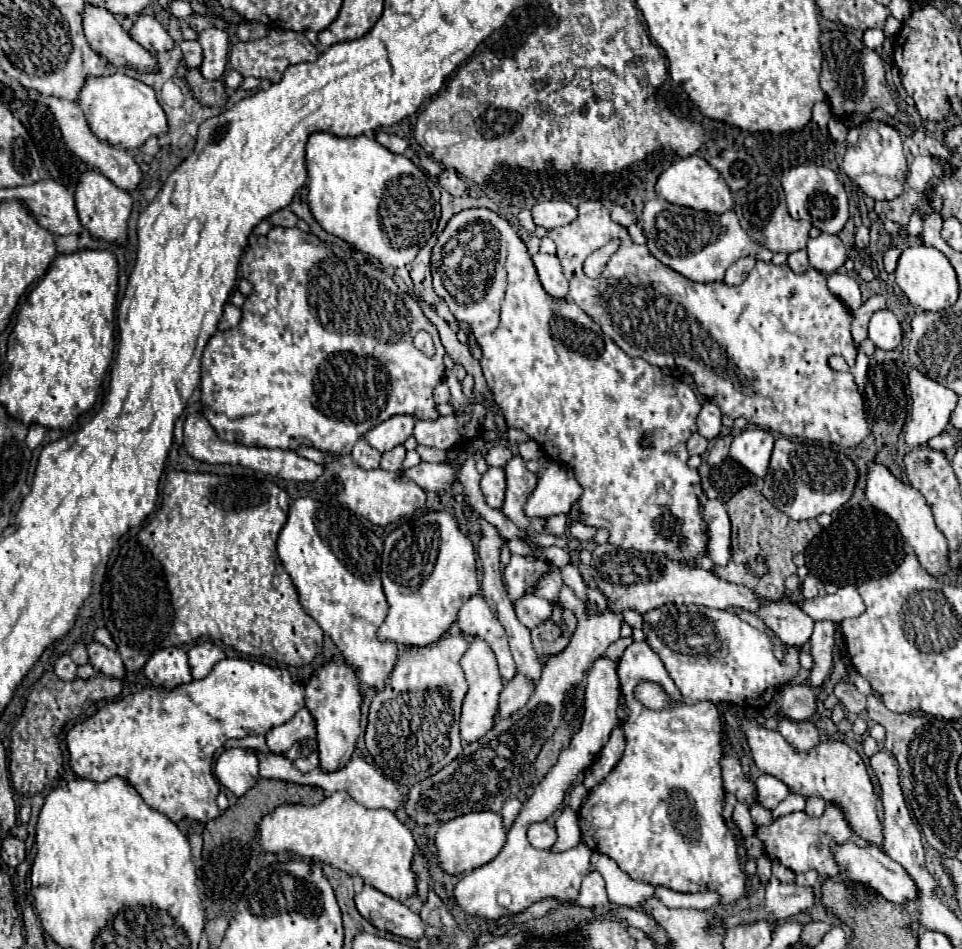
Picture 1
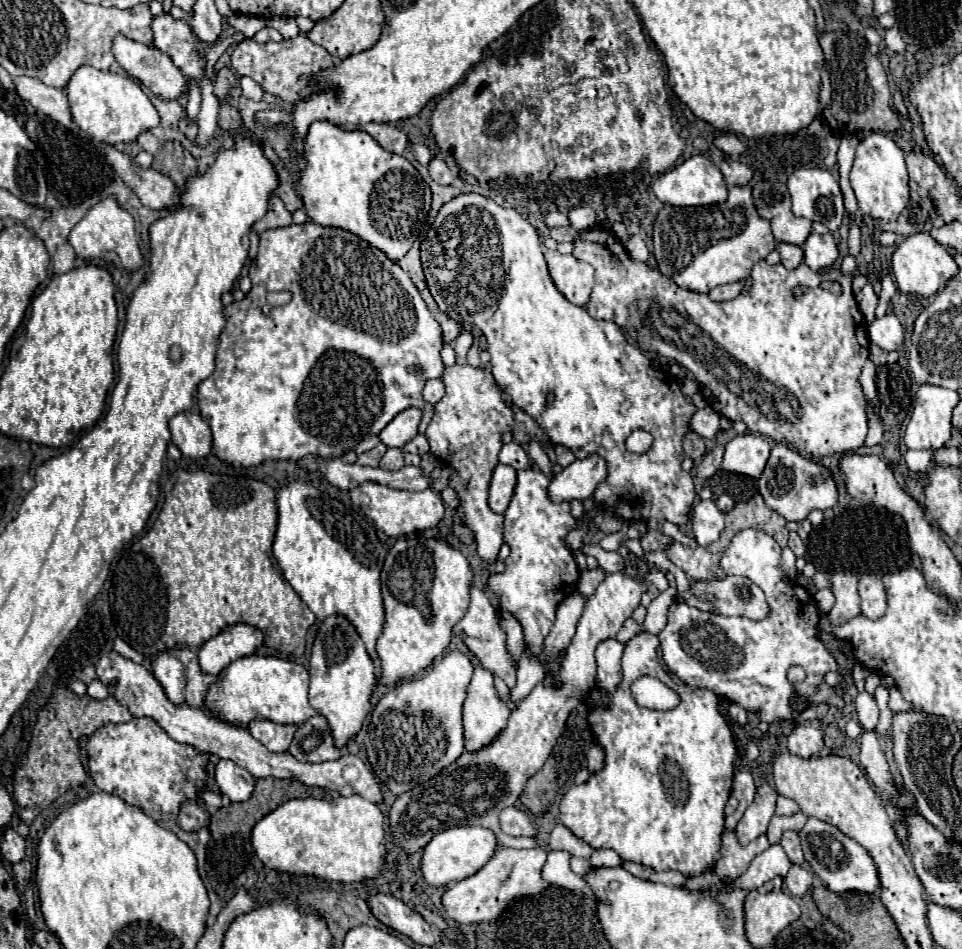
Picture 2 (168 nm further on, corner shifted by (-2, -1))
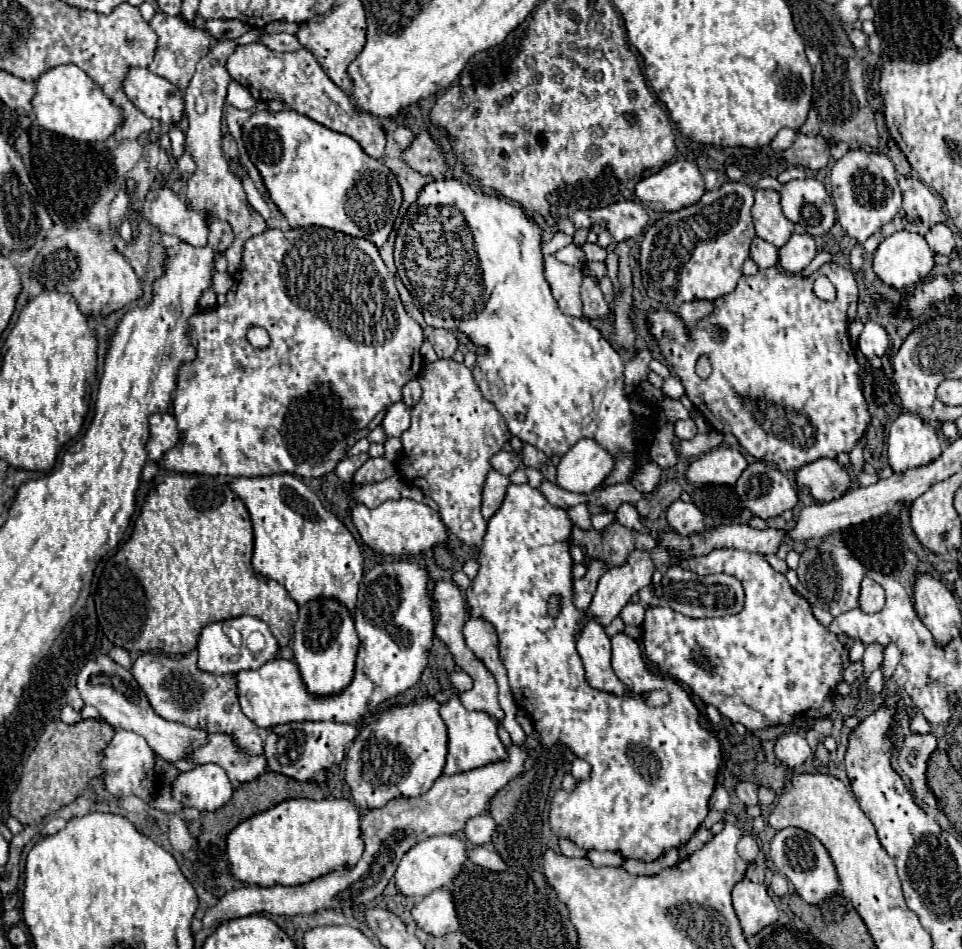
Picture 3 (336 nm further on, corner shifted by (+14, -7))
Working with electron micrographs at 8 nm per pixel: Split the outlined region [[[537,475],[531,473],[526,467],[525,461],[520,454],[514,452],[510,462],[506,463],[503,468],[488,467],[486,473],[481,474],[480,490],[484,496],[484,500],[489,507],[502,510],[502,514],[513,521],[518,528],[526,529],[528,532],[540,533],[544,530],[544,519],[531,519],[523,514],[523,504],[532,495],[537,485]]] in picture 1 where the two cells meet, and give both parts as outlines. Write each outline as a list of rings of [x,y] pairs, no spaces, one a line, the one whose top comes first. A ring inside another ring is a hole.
[[[514,452],[510,462],[503,467],[506,479],[506,494],[501,508],[502,514],[513,521],[518,528],[540,533],[544,530],[544,519],[531,519],[523,514],[523,504],[532,495],[537,485],[537,475],[526,467],[520,454]]]
[[[488,467],[486,473],[481,474],[480,490],[482,490],[484,500],[486,500],[489,507],[501,510],[506,494],[506,479],[504,469],[500,467]]]

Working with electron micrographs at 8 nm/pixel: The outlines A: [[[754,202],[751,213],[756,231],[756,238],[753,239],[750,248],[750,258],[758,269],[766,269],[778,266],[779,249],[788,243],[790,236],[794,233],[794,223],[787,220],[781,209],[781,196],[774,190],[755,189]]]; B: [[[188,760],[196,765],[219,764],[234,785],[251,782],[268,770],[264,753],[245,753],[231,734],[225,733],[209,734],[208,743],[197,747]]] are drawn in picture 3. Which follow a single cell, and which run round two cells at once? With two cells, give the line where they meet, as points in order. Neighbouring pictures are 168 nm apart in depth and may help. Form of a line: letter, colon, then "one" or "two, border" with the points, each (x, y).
A: two, border (756, 237), (761, 237), (779, 248)
B: one

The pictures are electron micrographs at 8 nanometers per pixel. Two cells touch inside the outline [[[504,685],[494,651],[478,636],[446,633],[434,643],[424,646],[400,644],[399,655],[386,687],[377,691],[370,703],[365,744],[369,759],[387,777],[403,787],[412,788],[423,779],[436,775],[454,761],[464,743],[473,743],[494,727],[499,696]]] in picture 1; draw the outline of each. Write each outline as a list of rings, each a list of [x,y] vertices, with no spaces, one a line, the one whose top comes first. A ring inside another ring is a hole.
[[[446,633],[434,643],[424,646],[400,644],[399,655],[386,687],[377,691],[370,703],[365,744],[369,759],[380,767],[387,777],[403,787],[412,788],[423,779],[436,775],[454,761],[463,750],[459,722],[461,706],[468,691],[468,682],[460,666],[460,660],[469,647],[468,635]]]
[[[478,636],[468,637],[469,647],[460,660],[460,666],[468,682],[468,691],[462,702],[459,730],[464,743],[473,743],[486,735],[494,727],[494,717],[498,710],[499,696],[504,685],[494,651],[485,639]]]

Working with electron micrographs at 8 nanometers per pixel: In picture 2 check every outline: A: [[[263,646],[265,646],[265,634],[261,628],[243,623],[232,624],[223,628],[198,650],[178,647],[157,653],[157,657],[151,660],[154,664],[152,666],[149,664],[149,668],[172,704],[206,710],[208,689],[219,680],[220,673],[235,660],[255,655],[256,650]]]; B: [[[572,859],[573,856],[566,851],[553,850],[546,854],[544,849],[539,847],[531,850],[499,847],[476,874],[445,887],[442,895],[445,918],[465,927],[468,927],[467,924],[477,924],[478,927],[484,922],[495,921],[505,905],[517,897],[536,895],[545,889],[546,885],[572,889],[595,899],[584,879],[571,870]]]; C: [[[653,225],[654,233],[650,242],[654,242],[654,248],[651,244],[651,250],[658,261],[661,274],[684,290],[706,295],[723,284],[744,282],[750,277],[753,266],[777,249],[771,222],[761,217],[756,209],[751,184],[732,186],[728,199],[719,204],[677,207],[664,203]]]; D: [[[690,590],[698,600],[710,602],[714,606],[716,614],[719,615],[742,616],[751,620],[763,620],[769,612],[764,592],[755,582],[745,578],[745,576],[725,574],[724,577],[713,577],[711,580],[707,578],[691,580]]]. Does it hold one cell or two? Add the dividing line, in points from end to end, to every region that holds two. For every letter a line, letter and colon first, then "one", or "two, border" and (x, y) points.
A: two, border (197, 650), (199, 667), (206, 673), (217, 676)
B: two, border (546, 854), (540, 874), (547, 884)
C: one
D: one

